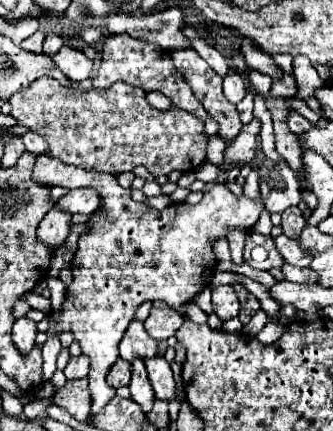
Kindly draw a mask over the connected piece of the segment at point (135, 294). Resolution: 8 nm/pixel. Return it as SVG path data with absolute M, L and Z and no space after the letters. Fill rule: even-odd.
M37 155L37 161L33 165L33 181L47 187L63 187L63 189L81 189L89 187L99 193L101 205L91 213L87 221L87 231L79 235L79 247L71 261L71 273L73 283L67 287L67 297L61 305L61 315L51 315L49 331L73 331L75 339L81 343L81 351L91 359L89 367L89 393L91 393L91 415L101 411L109 399L115 397L115 389L107 385L105 375L113 367L113 363L119 359L119 341L127 329L127 325L133 321L135 309L145 301L165 301L171 309L179 309L181 305L193 301L197 293L201 293L213 273L217 271L217 259L213 253L213 243L217 239L227 237L229 231L249 231L259 219L259 213L263 209L263 201L251 201L247 197L235 197L225 183L215 183L213 189L209 189L203 199L197 205L189 203L171 203L165 209L153 209L145 203L135 203L131 199L131 189L123 189L115 175L105 175L97 171L83 171L73 165L57 163L57 159Z

